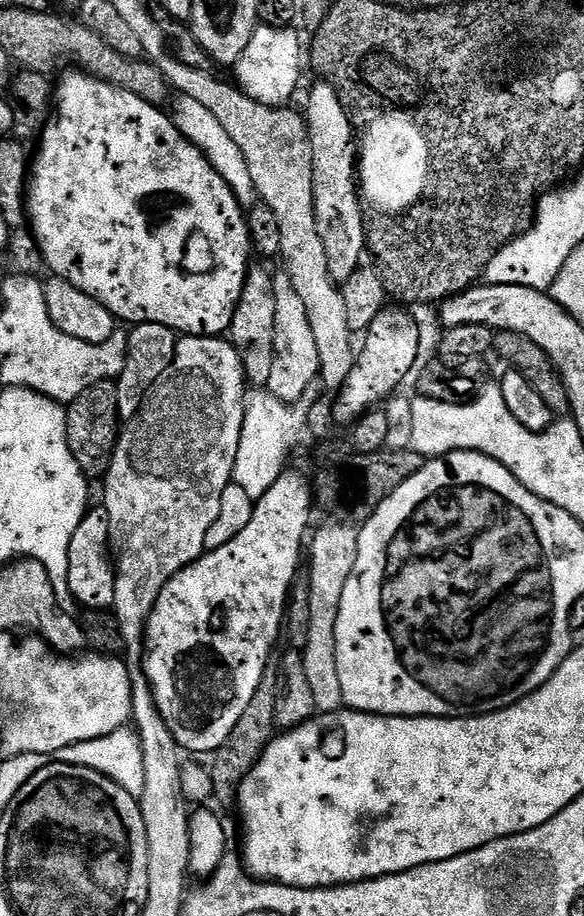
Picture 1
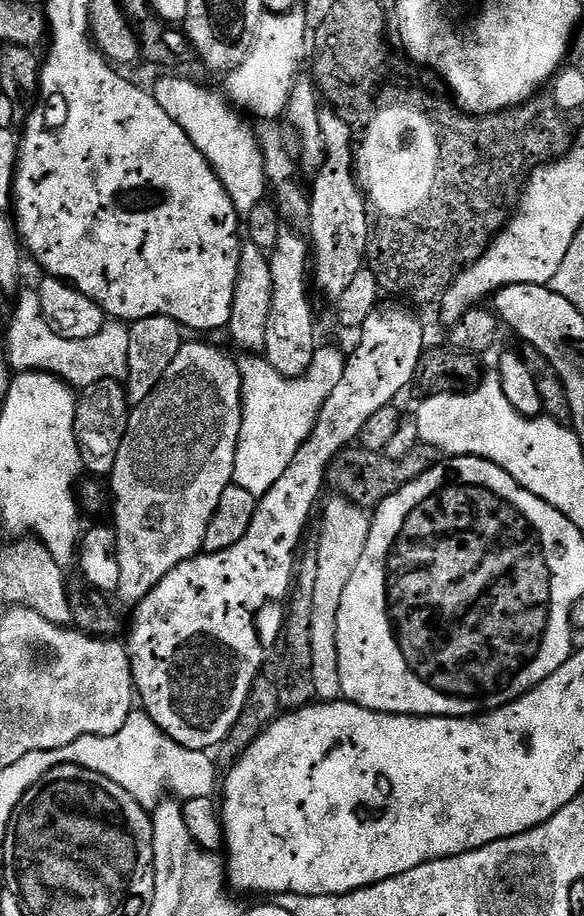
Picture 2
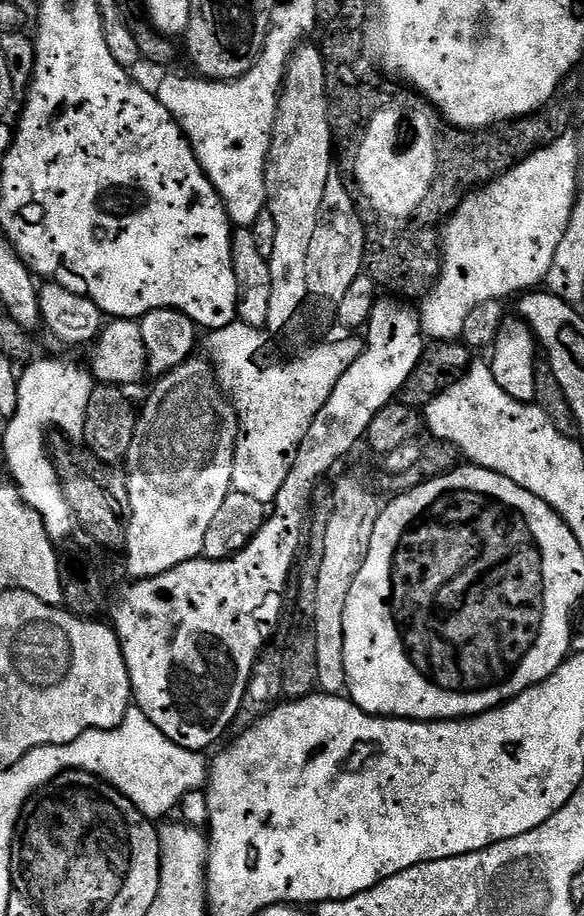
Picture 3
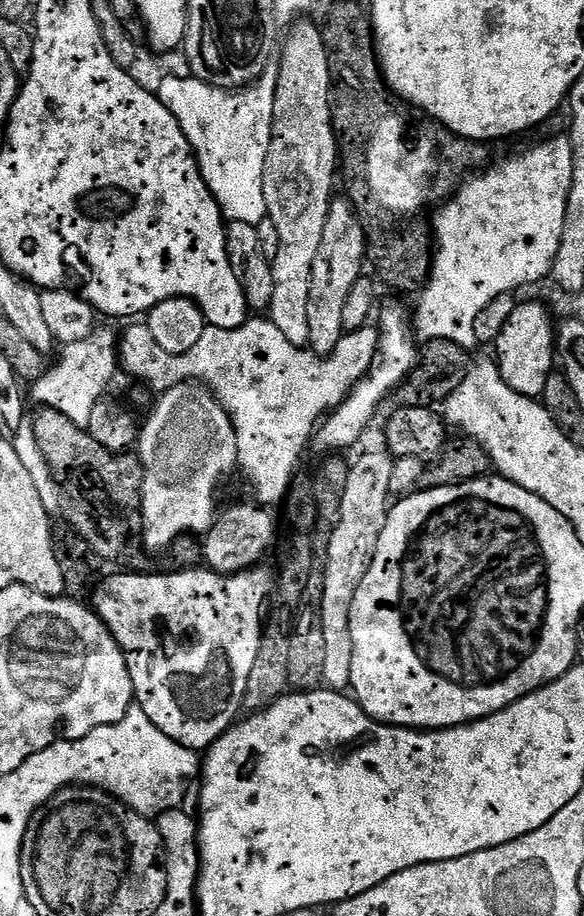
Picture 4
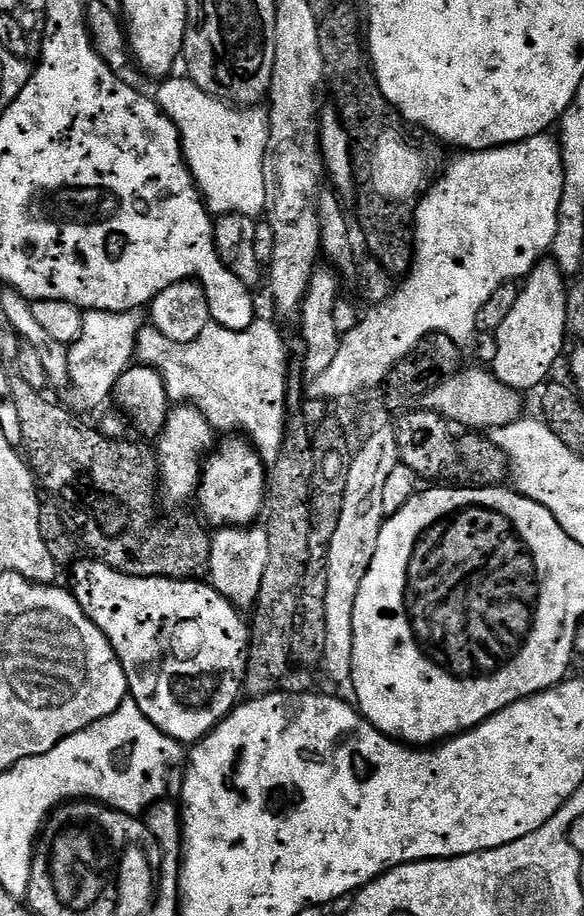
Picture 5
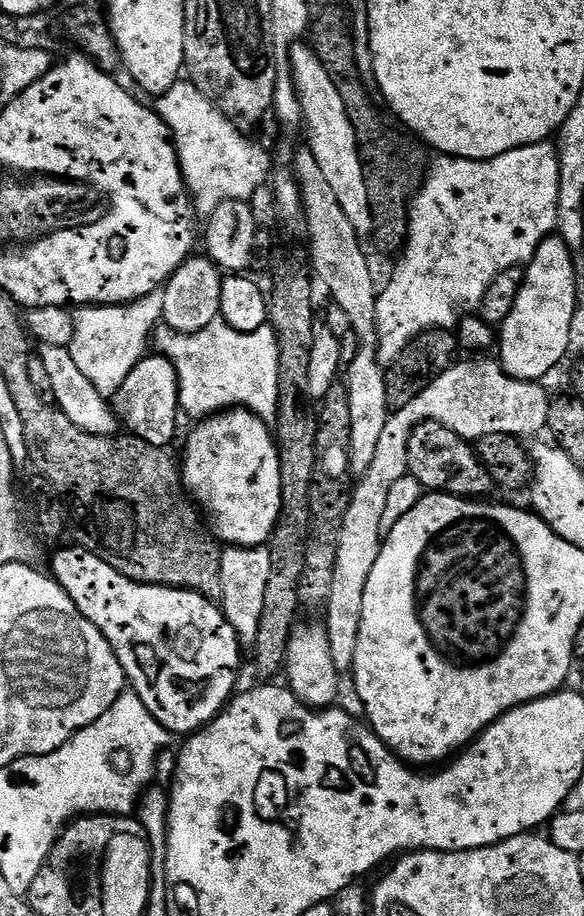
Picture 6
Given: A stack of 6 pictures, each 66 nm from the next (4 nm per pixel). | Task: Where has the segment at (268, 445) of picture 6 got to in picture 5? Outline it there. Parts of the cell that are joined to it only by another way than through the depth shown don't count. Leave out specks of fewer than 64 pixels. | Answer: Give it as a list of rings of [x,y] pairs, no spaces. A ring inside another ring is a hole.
[[[236,434],[229,436],[232,436],[229,440],[221,439],[207,457],[198,489],[198,501],[208,515],[207,523],[216,530],[255,525],[259,521],[256,519],[259,516],[261,519],[265,511],[266,489],[270,484],[270,476],[260,453],[247,439]]]

